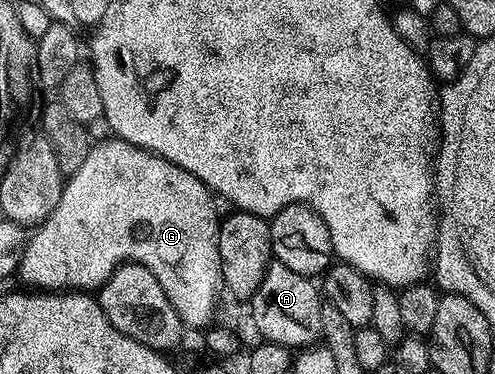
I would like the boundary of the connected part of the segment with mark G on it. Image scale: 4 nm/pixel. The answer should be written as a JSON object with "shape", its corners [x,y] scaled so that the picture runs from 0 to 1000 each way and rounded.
{"shape":[[[238,366],[214,369],[204,374],[202,382],[198,374],[186,390],[172,420],[172,430],[164,430],[164,452],[156,452],[156,463],[147,463],[129,487],[123,537],[115,537],[107,570],[99,570],[99,580],[61,620],[55,663],[34,727],[36,743],[57,770],[77,773],[87,783],[125,783],[129,778],[184,783],[206,767],[208,754],[248,703],[283,703],[301,719],[301,730],[309,730],[309,741],[317,741],[325,773],[333,773],[333,794],[341,794],[349,826],[362,840],[370,866],[380,877],[424,877],[436,861],[434,818],[442,810],[442,778],[446,789],[453,775],[451,733],[446,730],[446,676],[442,674],[442,599],[446,586],[444,578],[434,578],[434,553],[426,545],[426,532],[430,535],[428,513],[418,508],[418,500],[404,479],[390,473],[390,463],[349,441],[341,428],[325,422],[323,414],[311,414],[305,404],[287,404],[277,388]]]}

